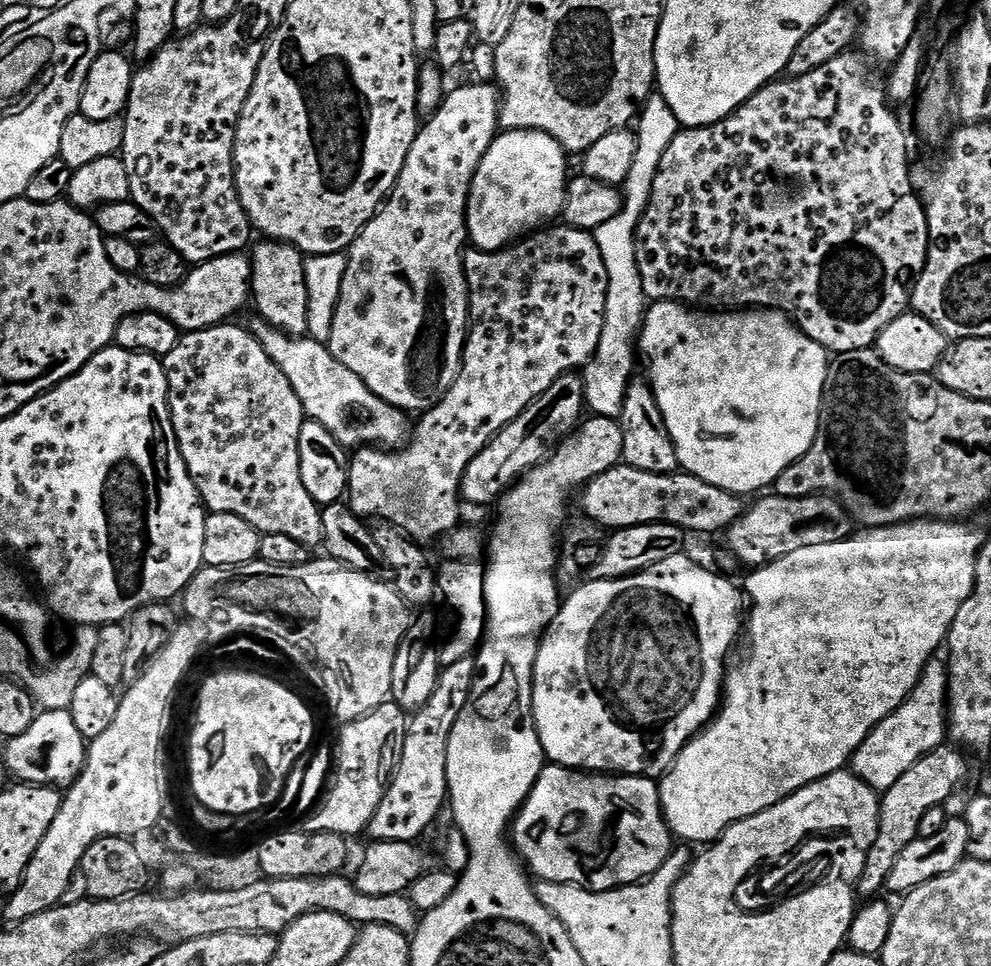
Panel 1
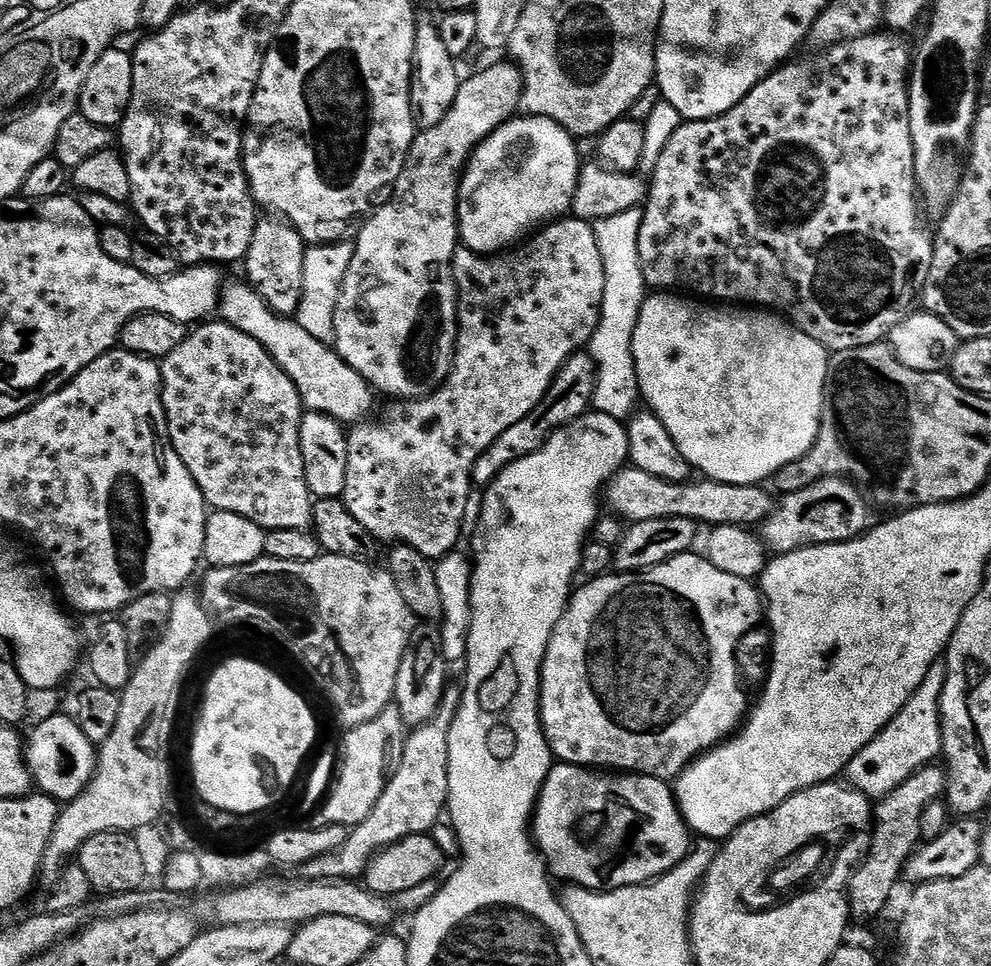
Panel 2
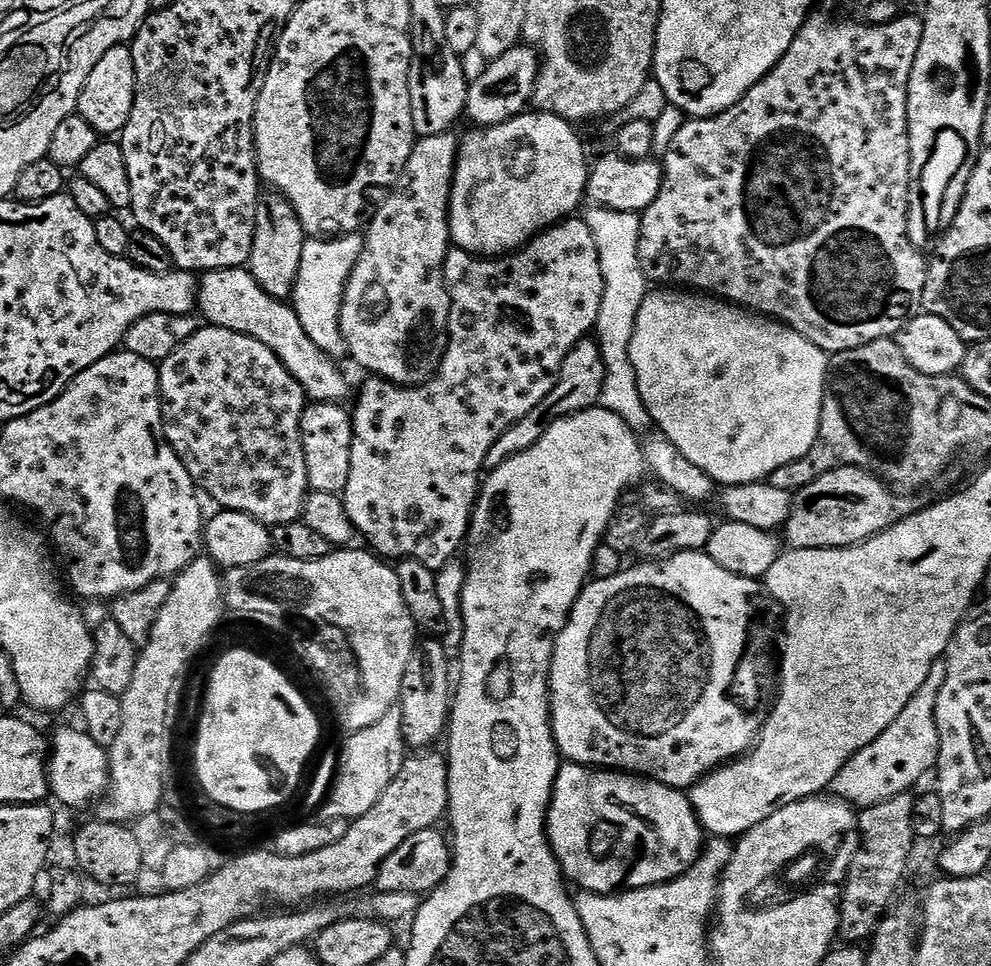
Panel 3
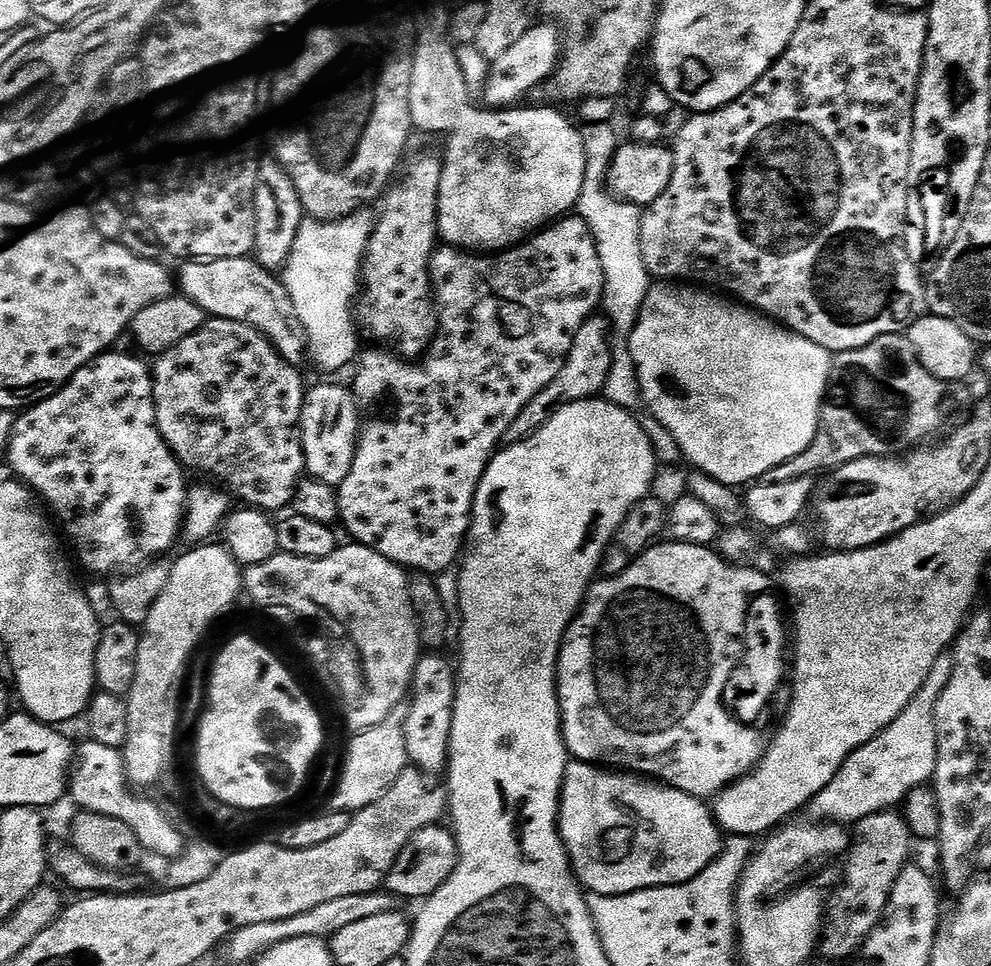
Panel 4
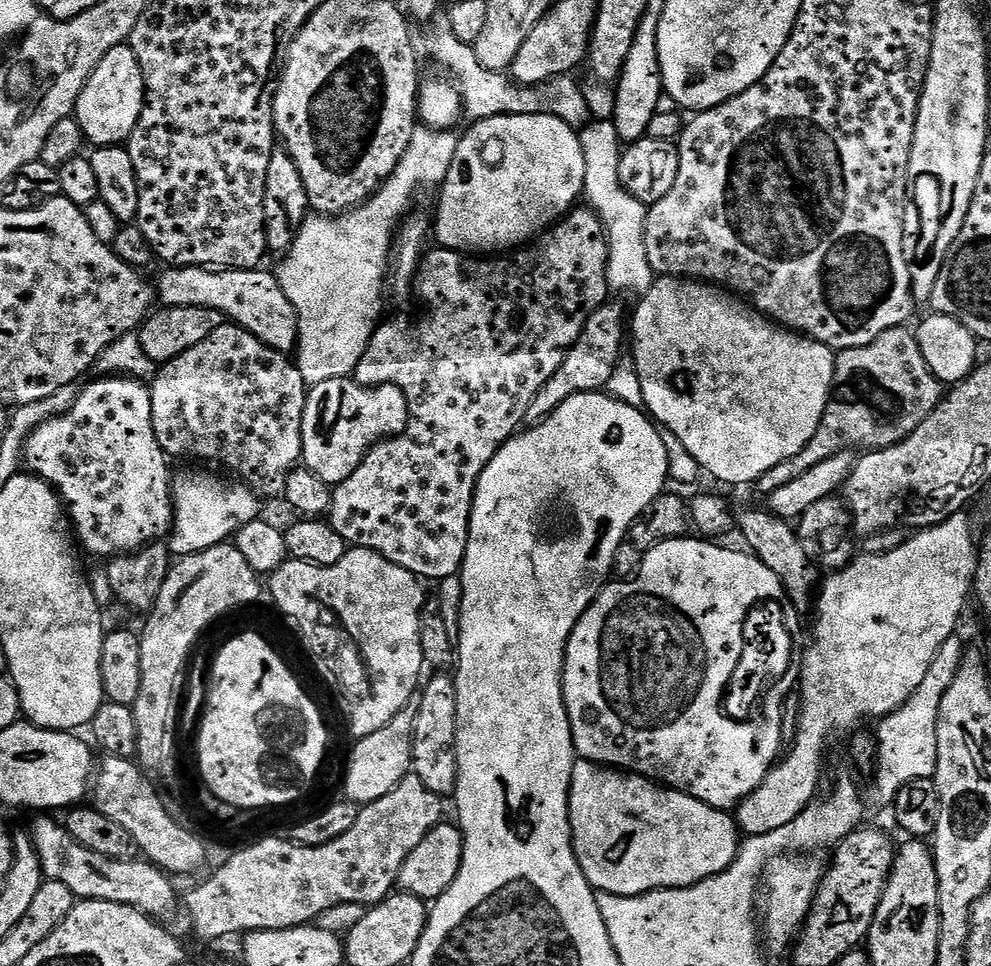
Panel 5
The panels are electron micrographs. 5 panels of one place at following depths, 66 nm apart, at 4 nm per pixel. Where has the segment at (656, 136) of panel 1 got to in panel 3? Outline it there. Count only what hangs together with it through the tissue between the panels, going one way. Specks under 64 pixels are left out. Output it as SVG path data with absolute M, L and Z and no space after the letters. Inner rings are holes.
M595 206L589 209L584 214L584 221L594 234L604 279L602 306L594 329L594 339L602 350L602 362L606 366L599 407L618 414L618 418L622 418L622 422L626 422L633 432L648 434L654 428L652 416L642 402L638 374L634 370L634 362L630 362L630 342L634 338L638 314L646 295L646 277L638 254L640 216L635 212L610 211L609 208Z

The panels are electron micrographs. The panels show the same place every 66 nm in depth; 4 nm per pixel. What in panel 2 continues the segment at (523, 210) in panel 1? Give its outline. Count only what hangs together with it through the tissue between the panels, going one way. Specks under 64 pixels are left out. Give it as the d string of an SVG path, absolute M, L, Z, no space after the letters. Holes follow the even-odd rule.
M521 115L495 128L474 149L460 178L459 243L472 252L499 254L533 230L567 217L582 167L575 143L572 133L541 116Z

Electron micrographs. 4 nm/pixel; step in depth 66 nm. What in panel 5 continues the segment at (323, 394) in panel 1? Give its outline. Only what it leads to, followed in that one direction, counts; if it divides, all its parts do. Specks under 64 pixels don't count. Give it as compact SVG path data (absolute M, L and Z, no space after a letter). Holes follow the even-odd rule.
M168 266L163 269L157 280L154 280L154 292L159 303L165 308L181 308L182 306L194 306L195 308L209 308L218 310L229 321L236 323L250 334L254 334L263 344L268 344L274 350L285 354L292 354L297 351L300 339L300 323L296 317L294 306L290 298L282 290L279 279L272 276L265 270L254 268L178 268Z

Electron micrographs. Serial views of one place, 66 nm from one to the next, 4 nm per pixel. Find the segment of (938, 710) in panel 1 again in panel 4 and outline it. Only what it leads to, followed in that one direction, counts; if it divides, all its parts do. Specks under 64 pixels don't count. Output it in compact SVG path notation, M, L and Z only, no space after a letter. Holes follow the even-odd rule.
M941 662L932 667L928 682L898 714L896 721L880 732L857 752L842 762L838 774L806 805L811 819L855 826L862 818L903 805L912 788L927 785L936 774L936 703L952 672L951 663Z

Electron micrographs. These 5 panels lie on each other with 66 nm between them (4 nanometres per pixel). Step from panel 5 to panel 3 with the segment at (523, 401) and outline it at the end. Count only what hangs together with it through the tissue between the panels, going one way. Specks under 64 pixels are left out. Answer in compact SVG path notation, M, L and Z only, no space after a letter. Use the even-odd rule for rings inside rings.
M569 218L561 223L553 224L539 236L528 241L523 248L508 253L506 256L485 258L472 256L466 250L452 246L448 249L448 257L444 263L444 281L450 294L450 326L448 327L448 345L444 351L444 357L440 368L432 379L425 384L415 386L401 386L391 384L389 380L368 378L368 381L360 388L360 397L356 400L356 409L351 409L352 417L352 453L350 454L350 478L346 478L346 486L342 493L346 514L350 514L350 522L354 522L357 533L362 537L369 549L381 558L387 558L392 562L402 560L417 560L422 566L430 566L432 572L439 572L442 566L446 566L452 560L461 555L468 538L468 527L472 524L472 509L476 506L476 497L482 487L482 473L485 471L484 463L486 454L490 454L490 446L514 426L550 390L554 390L554 382L560 373L562 362L570 350L578 341L585 339L595 329L598 322L598 314L602 306L602 294L604 293L604 279L602 278L602 266L598 258L598 246L594 242L594 234L591 233L583 219Z

